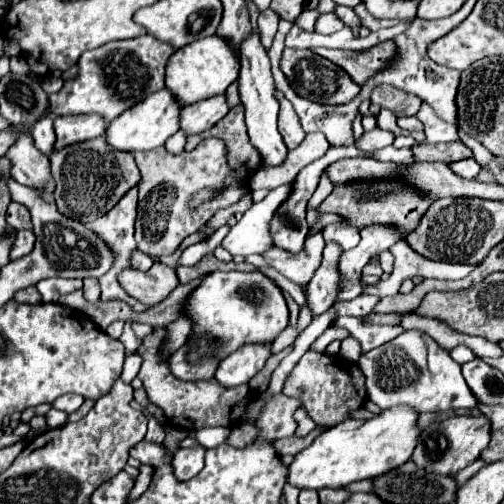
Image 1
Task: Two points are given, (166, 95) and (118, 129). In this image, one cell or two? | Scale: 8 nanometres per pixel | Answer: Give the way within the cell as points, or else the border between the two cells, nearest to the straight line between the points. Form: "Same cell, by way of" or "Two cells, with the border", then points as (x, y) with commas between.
Same cell, by way of (144, 117)

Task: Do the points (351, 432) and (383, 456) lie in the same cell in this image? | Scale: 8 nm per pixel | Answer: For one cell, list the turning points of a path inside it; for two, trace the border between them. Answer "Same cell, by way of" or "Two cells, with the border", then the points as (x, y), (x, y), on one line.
Same cell, by way of (352, 447)

